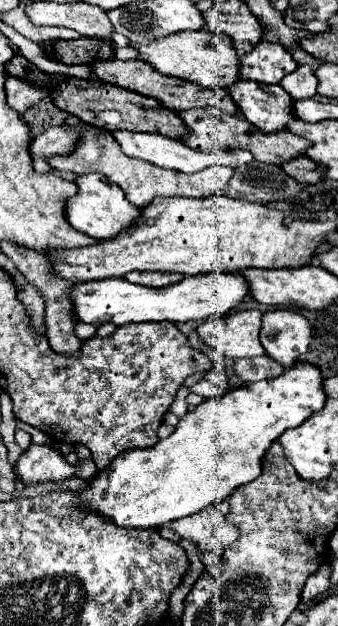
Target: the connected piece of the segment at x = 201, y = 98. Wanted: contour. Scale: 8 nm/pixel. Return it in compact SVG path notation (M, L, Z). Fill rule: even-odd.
M104 60L104 62L92 64L92 70L94 70L94 74L100 80L104 80L108 84L114 84L114 86L120 86L120 88L126 88L126 90L132 90L136 94L144 94L144 96L156 98L158 102L162 102L162 106L172 108L176 112L180 112L180 110L192 110L192 108L206 108L206 106L220 108L220 110L224 110L230 116L234 116L234 114L240 112L238 104L232 100L232 96L226 90L220 90L220 88L202 88L198 84L190 84L188 80L180 80L180 78L174 78L174 76L164 76L164 74L156 72L156 68L152 68L148 62L142 62L142 60L130 60L130 62Z

